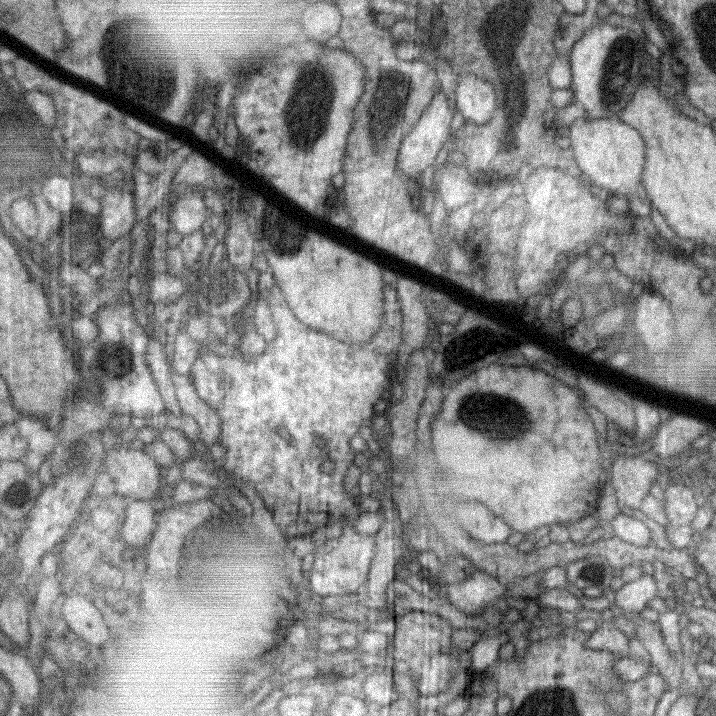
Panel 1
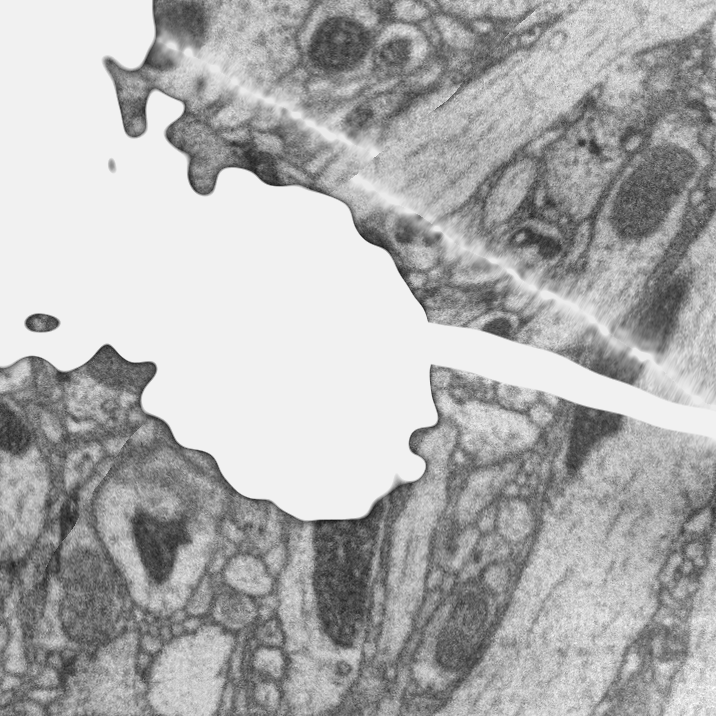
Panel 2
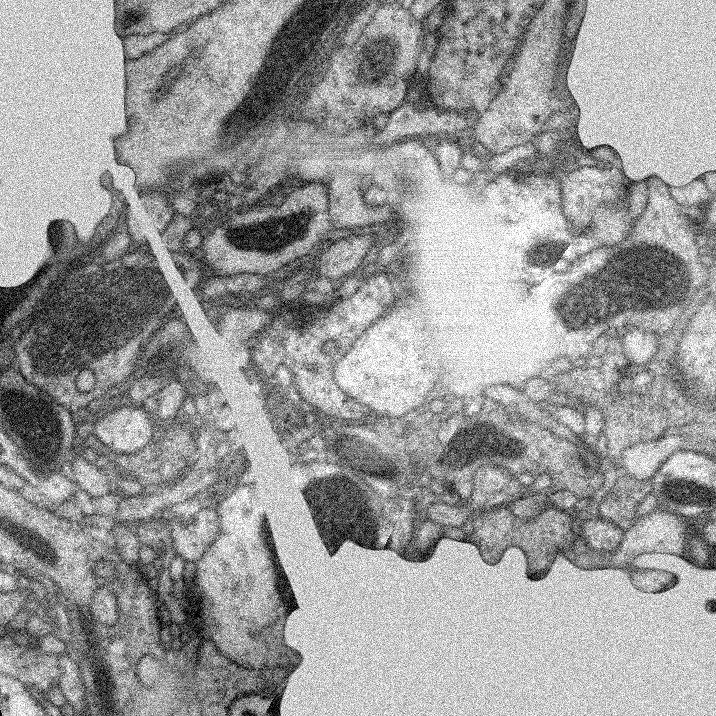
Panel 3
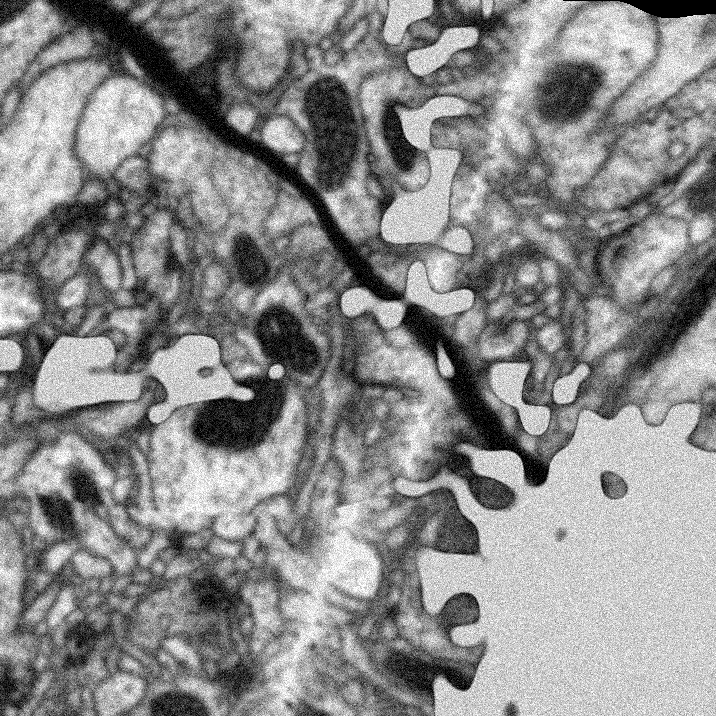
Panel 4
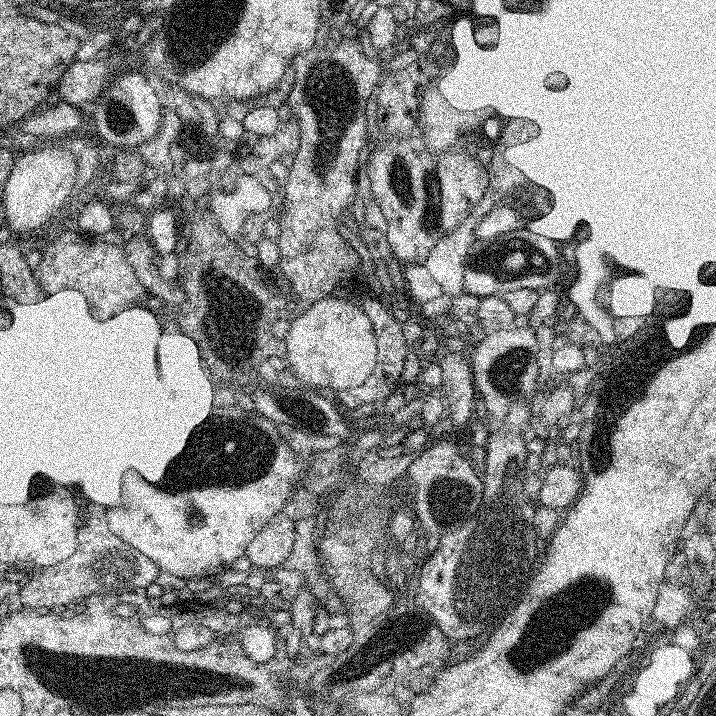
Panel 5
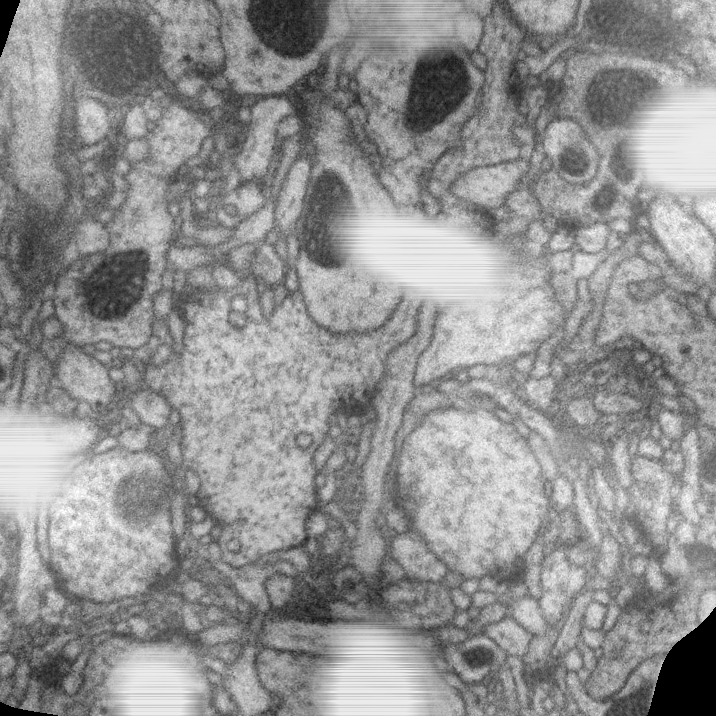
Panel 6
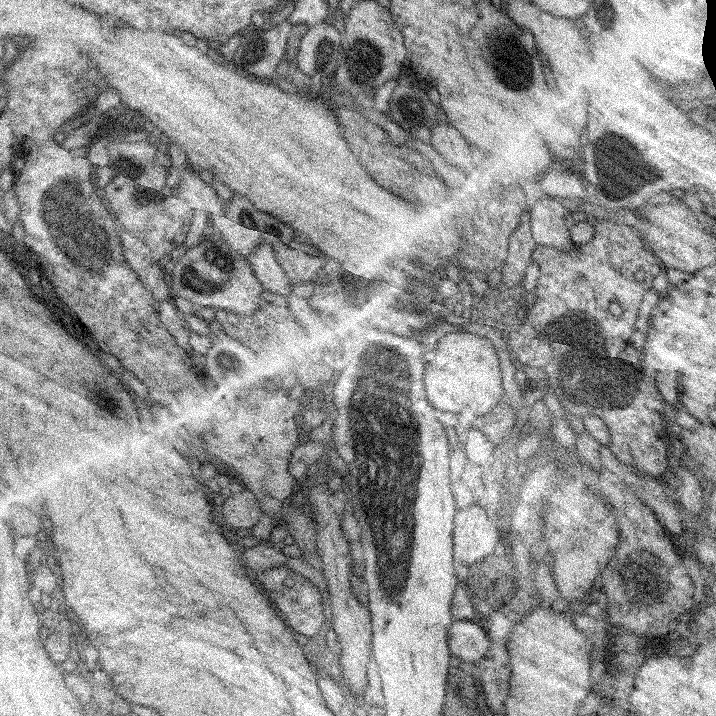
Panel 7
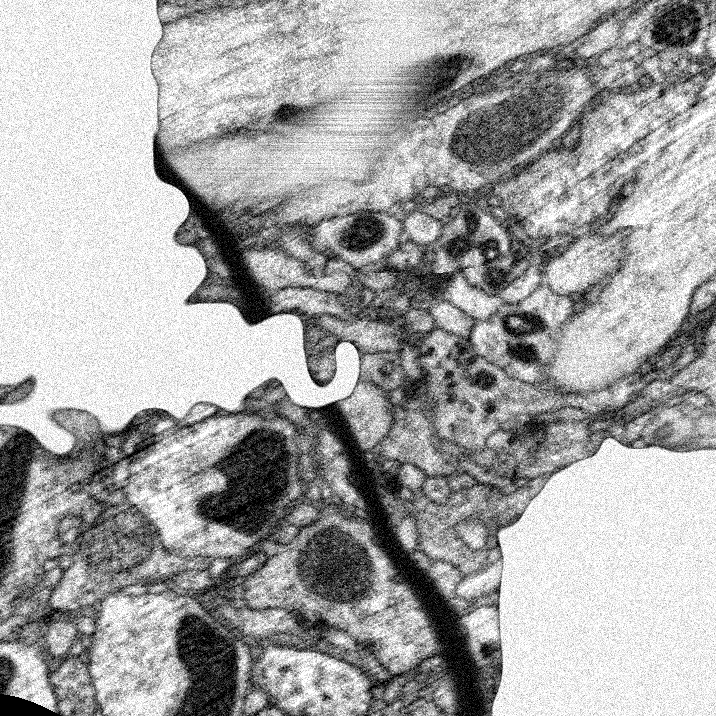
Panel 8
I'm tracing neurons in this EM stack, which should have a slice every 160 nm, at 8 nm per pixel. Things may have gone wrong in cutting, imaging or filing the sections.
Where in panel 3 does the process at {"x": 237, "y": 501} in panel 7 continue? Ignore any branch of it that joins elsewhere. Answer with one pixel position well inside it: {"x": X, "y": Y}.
{"x": 153, "y": 212}

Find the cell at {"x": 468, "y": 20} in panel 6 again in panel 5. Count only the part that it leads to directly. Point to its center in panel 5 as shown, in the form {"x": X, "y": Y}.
{"x": 382, "y": 29}

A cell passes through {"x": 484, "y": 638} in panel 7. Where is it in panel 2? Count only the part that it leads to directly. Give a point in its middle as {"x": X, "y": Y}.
{"x": 268, "y": 660}

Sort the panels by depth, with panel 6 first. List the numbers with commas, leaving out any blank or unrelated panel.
6, 1, 4, 3, 5, 8, 2, 7

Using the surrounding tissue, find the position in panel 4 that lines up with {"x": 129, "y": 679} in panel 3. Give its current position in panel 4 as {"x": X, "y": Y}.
{"x": 135, "y": 642}

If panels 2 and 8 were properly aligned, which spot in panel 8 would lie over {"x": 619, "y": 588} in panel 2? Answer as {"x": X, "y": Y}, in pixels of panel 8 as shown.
{"x": 203, "y": 44}

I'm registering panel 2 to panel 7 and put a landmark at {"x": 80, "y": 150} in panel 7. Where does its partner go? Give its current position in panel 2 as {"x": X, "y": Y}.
{"x": 619, "y": 130}

